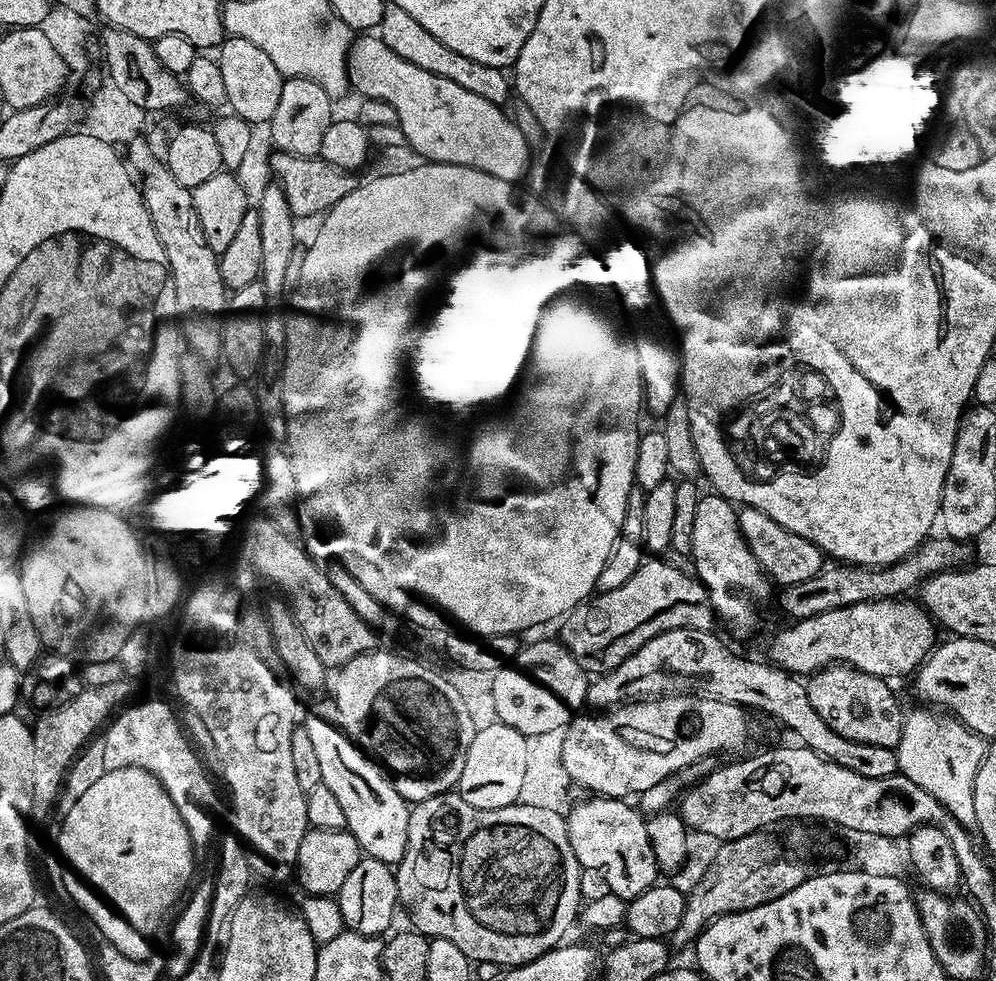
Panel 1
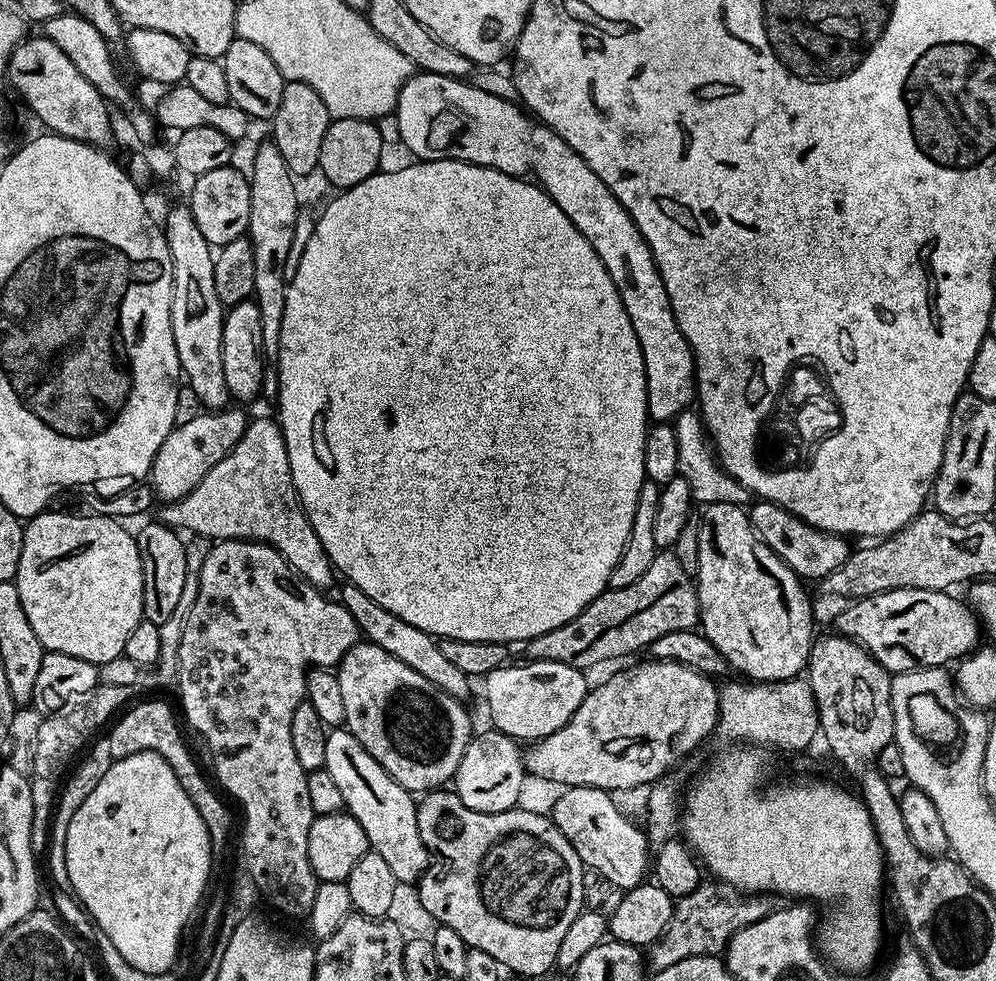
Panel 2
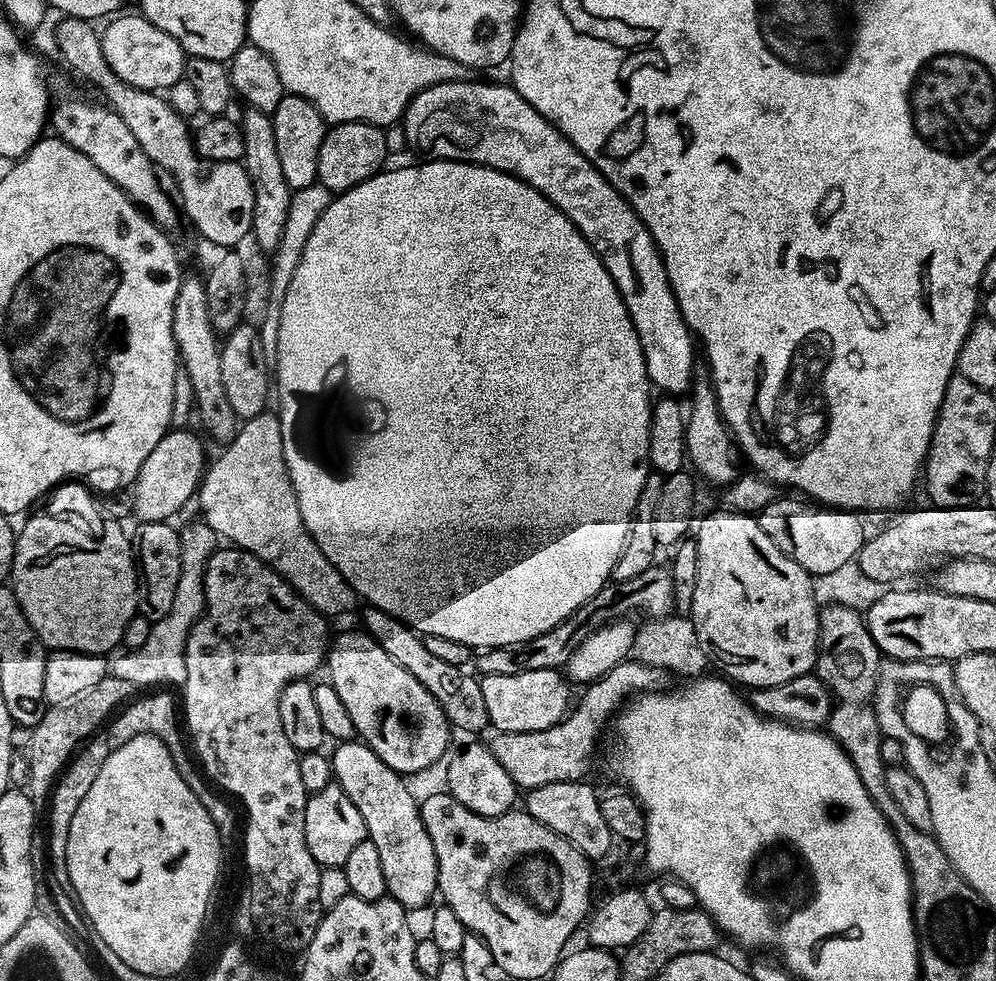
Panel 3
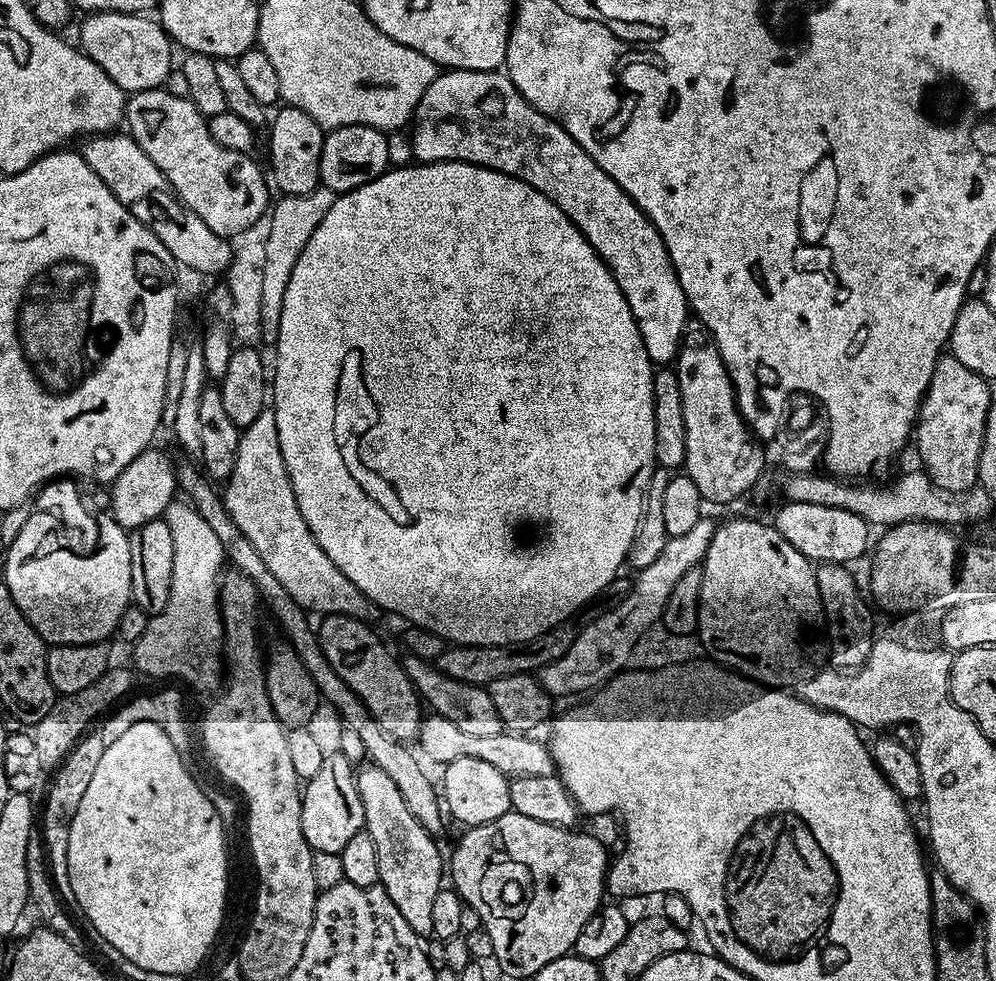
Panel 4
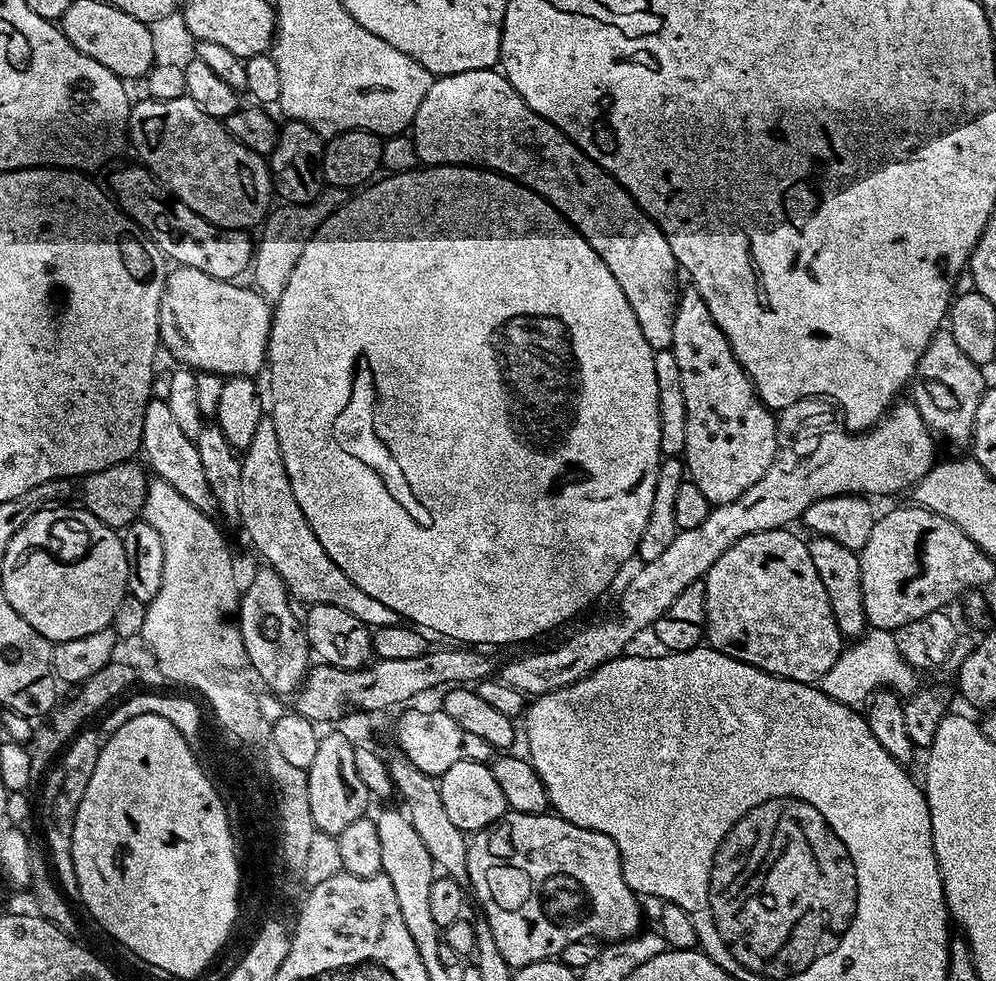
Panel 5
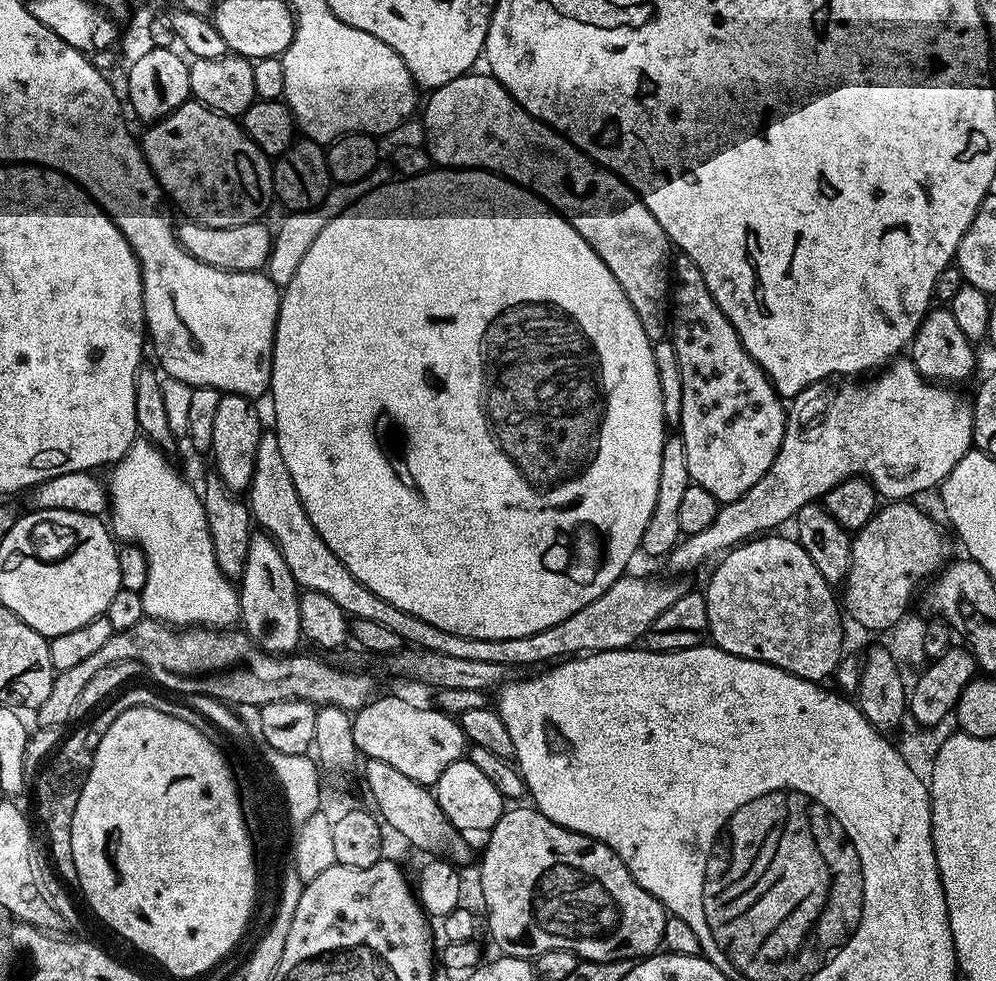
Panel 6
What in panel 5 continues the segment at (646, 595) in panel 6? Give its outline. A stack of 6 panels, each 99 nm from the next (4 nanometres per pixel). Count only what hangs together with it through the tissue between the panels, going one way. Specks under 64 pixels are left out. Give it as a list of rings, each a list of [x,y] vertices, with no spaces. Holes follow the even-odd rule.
[[[266,414],[258,422],[254,442],[243,449],[240,465],[242,498],[239,523],[244,524],[245,534],[260,551],[264,559],[261,561],[280,575],[289,597],[296,602],[301,600],[304,606],[338,606],[338,610],[354,614],[354,618],[368,625],[369,629],[397,624],[396,612],[378,602],[378,598],[370,598],[366,590],[358,590],[358,586],[354,586],[354,582],[350,582],[350,578],[346,578],[341,568],[328,557],[322,542],[318,542],[310,522],[306,522],[302,514],[302,506],[298,506],[298,498],[294,498],[294,490],[282,462],[282,446],[278,446],[278,430],[274,430],[271,415]]]

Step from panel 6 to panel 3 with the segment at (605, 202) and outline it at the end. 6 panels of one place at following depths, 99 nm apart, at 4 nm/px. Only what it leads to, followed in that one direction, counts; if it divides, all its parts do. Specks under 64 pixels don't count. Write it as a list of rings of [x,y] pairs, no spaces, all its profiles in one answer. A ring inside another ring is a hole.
[[[477,78],[471,80],[455,80],[454,82],[446,82],[438,86],[430,86],[425,92],[419,92],[411,102],[408,103],[408,108],[403,114],[402,123],[404,126],[404,133],[408,135],[408,143],[414,149],[417,148],[420,152],[425,152],[425,157],[434,160],[462,160],[470,164],[481,164],[483,168],[496,168],[500,172],[510,172],[522,182],[526,182],[534,190],[538,190],[547,198],[554,207],[562,214],[566,214],[566,218],[573,226],[579,228],[580,232],[586,238],[586,242],[598,254],[598,258],[606,266],[606,270],[610,274],[610,278],[616,284],[616,288],[620,292],[622,302],[626,306],[626,310],[630,314],[630,318],[634,322],[634,330],[640,339],[642,346],[642,354],[646,362],[646,370],[648,371],[648,383],[653,389],[659,390],[664,394],[680,394],[676,392],[687,393],[694,383],[694,375],[692,376],[692,343],[694,344],[694,337],[688,330],[688,323],[682,318],[680,307],[676,301],[674,290],[670,286],[670,278],[668,271],[664,265],[664,260],[660,256],[660,249],[656,247],[654,238],[650,234],[648,227],[642,222],[642,218],[636,211],[628,205],[628,199],[621,194],[621,192],[613,186],[592,163],[580,153],[572,143],[561,134],[550,120],[547,120],[538,110],[534,110],[534,106],[530,106],[530,102],[526,102],[526,98],[522,98],[522,94],[518,94],[515,88],[504,84],[483,84],[483,79]]]

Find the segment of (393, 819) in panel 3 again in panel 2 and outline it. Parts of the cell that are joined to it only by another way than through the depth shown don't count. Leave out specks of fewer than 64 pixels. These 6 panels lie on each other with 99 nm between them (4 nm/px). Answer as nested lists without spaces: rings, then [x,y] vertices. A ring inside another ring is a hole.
[[[332,730],[325,735],[324,768],[330,774],[330,778],[334,778],[335,784],[338,785],[338,790],[342,794],[344,808],[348,815],[356,819],[358,826],[362,826],[362,830],[366,830],[366,838],[368,839],[371,851],[382,854],[386,866],[390,866],[390,874],[394,874],[394,878],[397,882],[401,885],[415,885],[428,868],[430,853],[428,847],[424,845],[422,838],[418,834],[418,818],[416,817],[418,804],[414,799],[413,793],[407,792],[406,789],[361,746],[358,742],[358,738],[354,738],[352,733],[347,730]]]

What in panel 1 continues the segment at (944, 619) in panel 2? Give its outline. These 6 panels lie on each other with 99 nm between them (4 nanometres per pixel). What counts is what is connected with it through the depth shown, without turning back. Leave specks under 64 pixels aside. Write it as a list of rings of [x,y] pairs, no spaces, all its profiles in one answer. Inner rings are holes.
[[[908,599],[871,600],[789,623],[773,638],[767,659],[801,678],[833,665],[847,665],[873,678],[915,673],[936,647],[938,628],[927,608]]]

